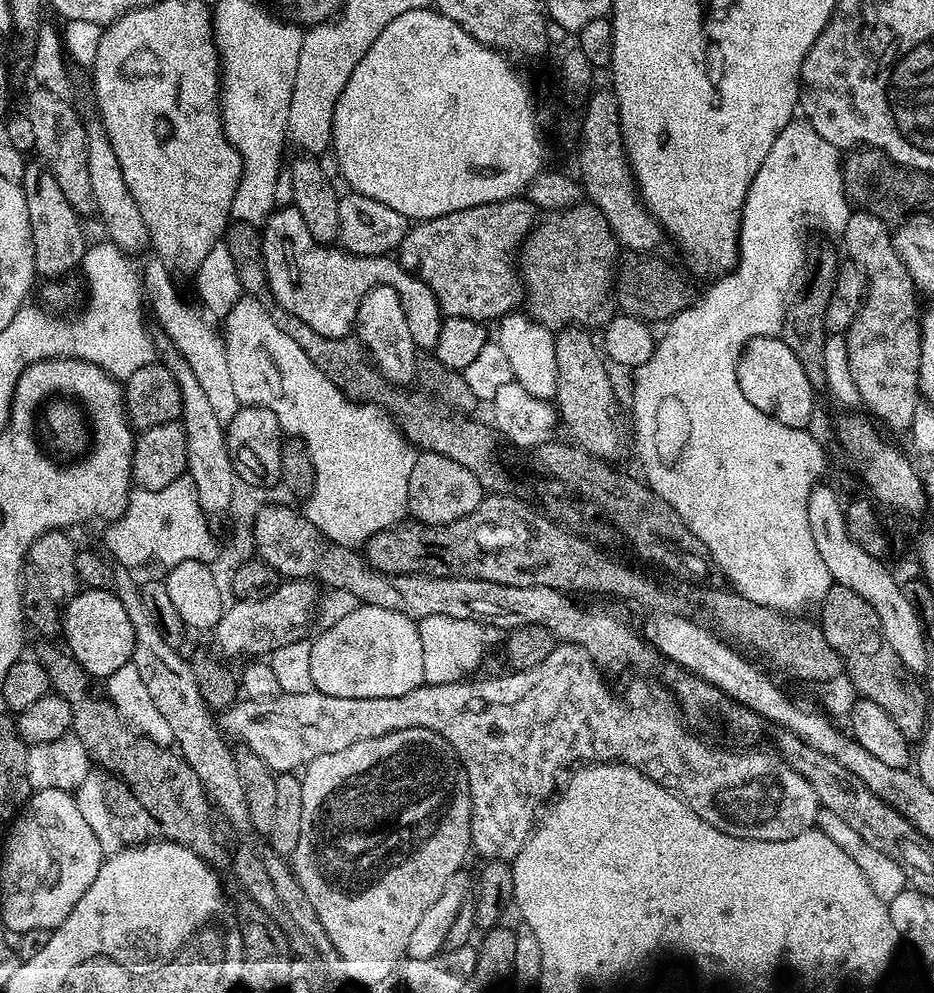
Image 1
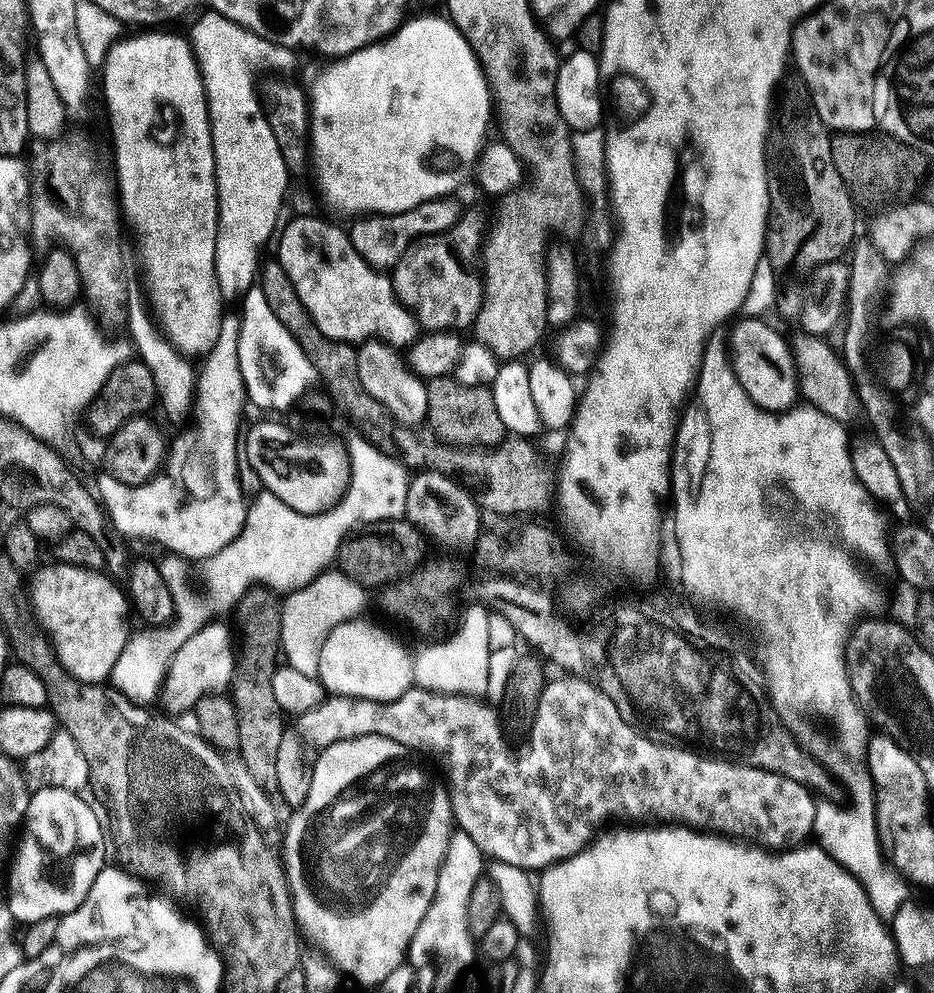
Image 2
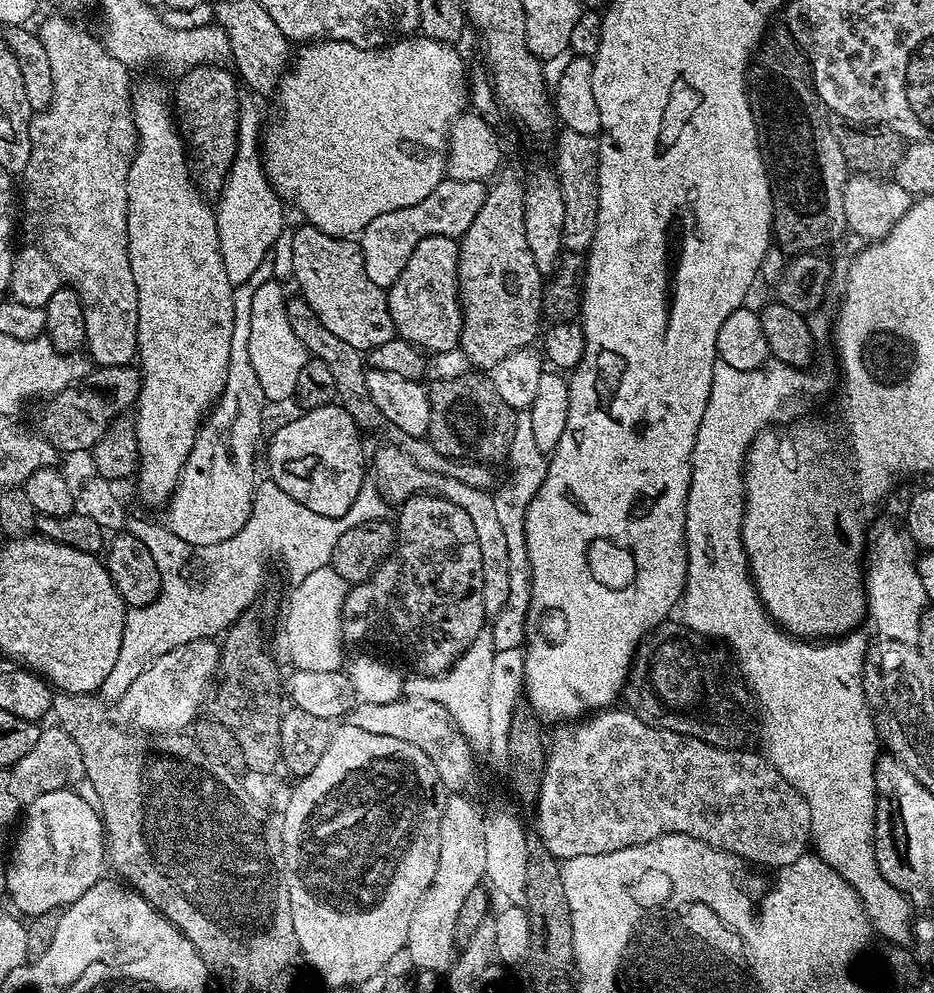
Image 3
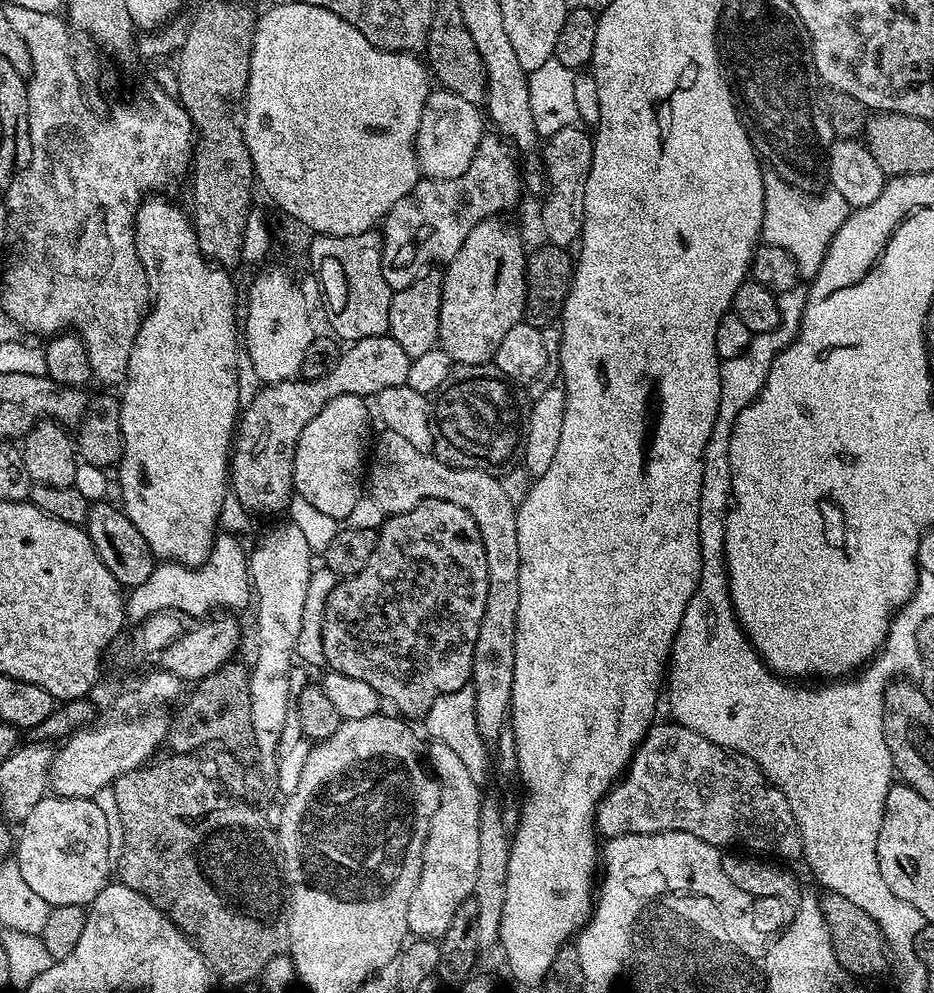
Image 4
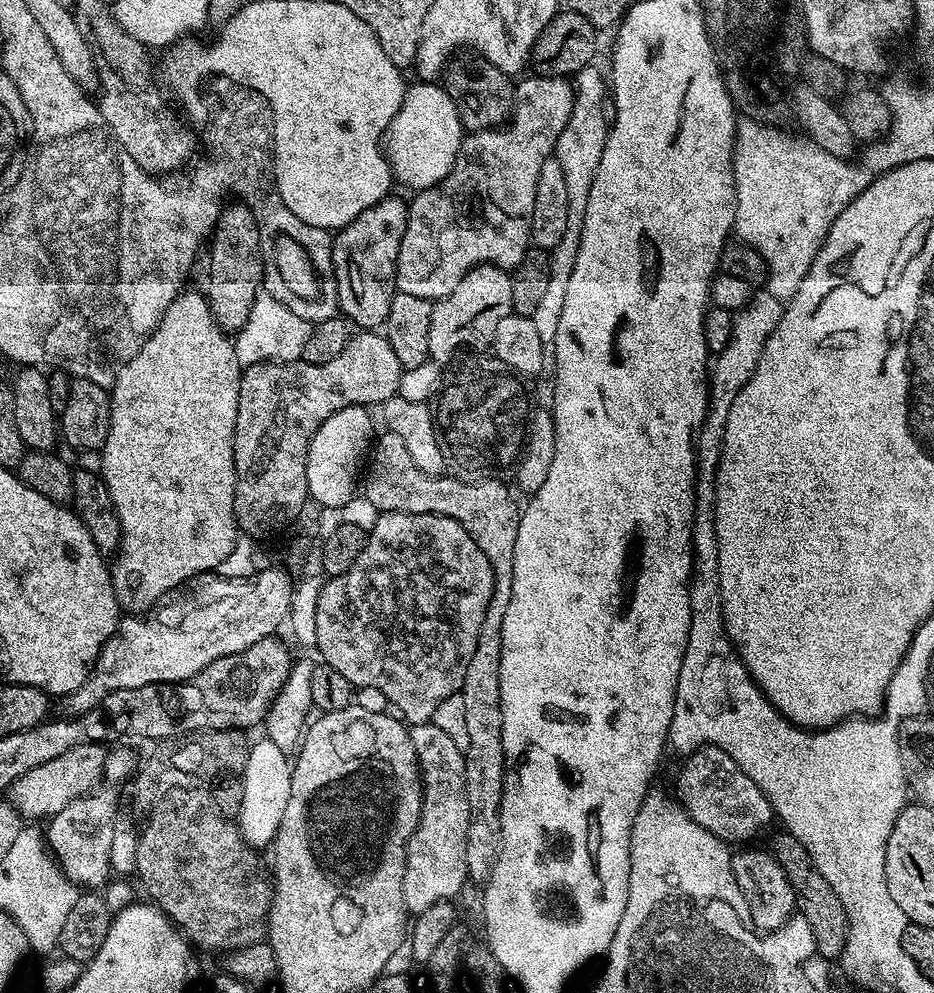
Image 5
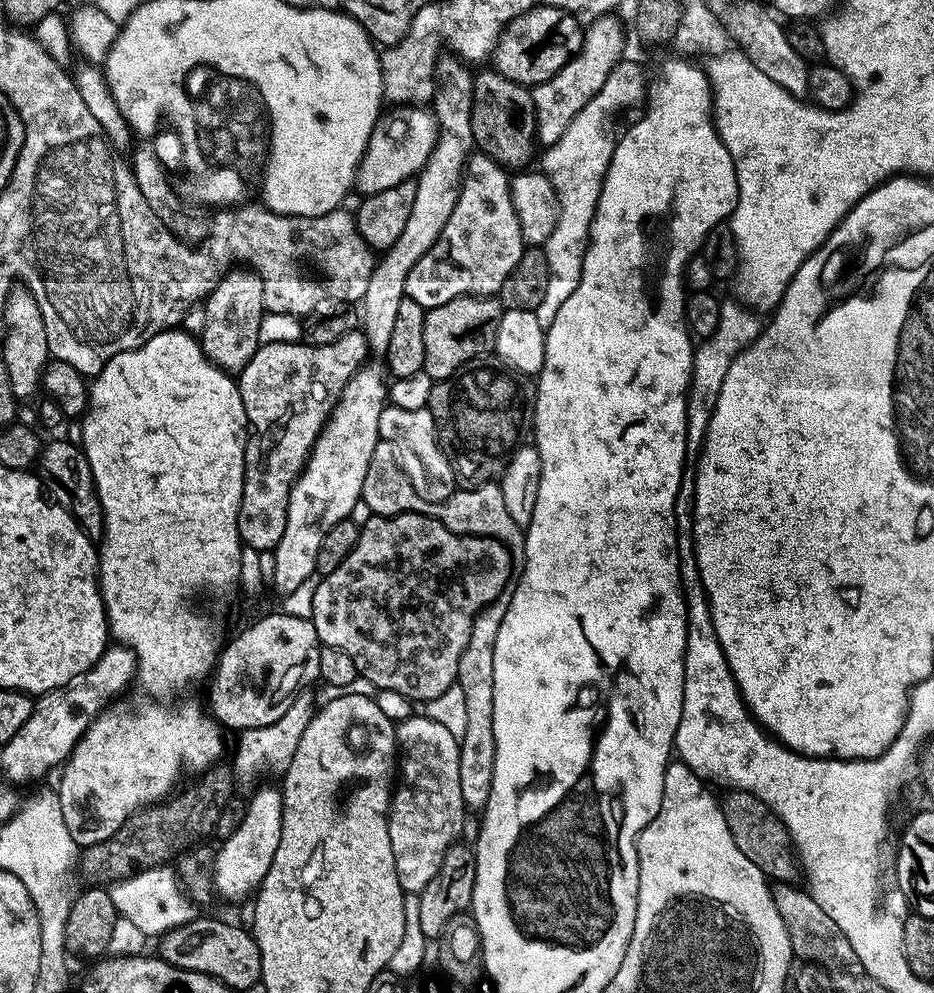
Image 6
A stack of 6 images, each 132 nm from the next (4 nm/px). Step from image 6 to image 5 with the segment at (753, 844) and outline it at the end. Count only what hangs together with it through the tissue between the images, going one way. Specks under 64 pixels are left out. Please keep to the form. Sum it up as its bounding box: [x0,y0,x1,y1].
[770,834,848,962]

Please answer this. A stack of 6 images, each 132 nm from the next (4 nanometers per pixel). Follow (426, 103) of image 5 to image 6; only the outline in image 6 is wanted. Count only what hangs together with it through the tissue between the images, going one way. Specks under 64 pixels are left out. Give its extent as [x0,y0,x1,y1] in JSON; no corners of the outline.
[355,106,436,197]

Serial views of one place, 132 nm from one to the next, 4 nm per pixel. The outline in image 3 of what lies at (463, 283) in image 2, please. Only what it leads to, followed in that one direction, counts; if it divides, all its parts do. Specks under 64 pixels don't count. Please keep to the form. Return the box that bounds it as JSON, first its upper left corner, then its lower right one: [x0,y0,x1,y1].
[386,236,464,354]

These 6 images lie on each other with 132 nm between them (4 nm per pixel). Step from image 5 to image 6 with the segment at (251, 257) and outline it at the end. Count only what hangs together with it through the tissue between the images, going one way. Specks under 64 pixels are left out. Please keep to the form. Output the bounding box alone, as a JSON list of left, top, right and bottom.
[198,266,266,374]

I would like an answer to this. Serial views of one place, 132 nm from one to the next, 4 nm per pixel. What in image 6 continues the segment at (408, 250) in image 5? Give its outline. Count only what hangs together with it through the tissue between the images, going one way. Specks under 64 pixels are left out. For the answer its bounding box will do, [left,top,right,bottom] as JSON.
[404,15,624,310]

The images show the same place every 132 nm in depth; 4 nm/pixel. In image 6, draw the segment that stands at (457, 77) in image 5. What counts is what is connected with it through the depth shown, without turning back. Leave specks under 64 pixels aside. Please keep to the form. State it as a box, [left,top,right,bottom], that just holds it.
[470,70,538,170]

